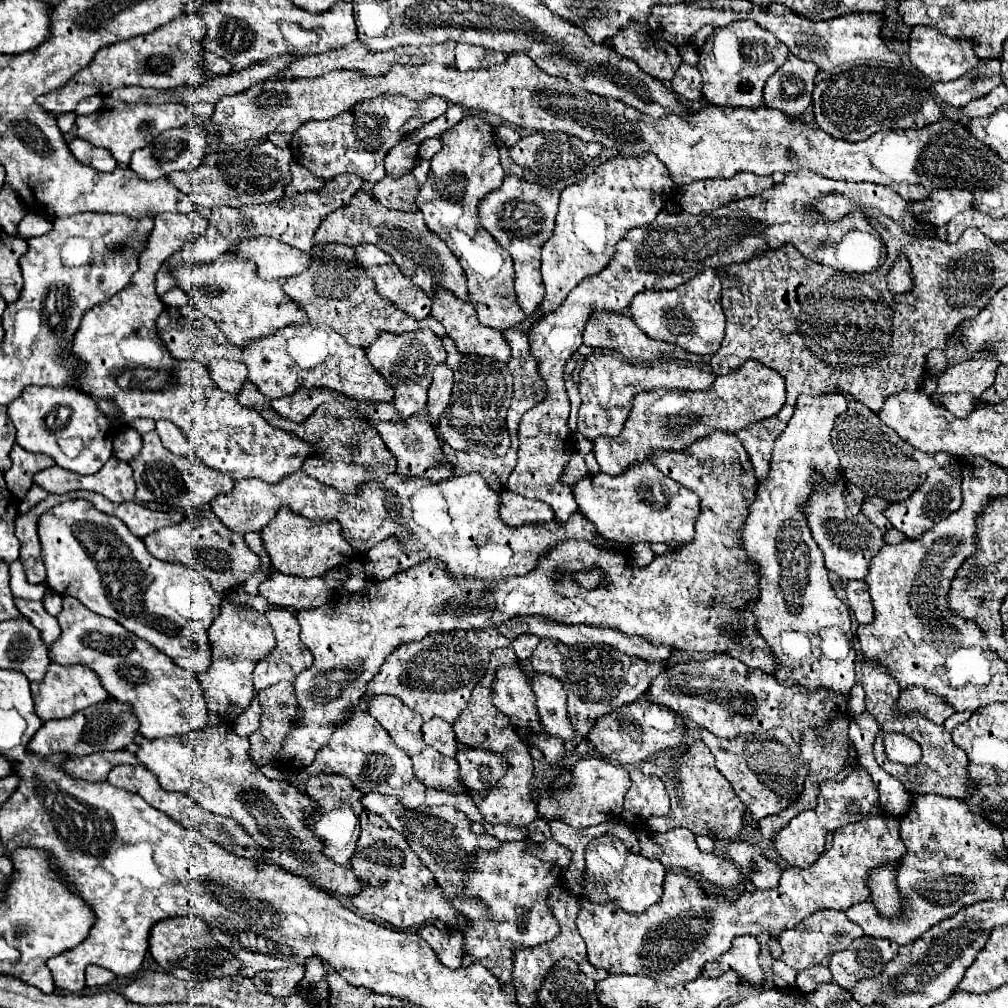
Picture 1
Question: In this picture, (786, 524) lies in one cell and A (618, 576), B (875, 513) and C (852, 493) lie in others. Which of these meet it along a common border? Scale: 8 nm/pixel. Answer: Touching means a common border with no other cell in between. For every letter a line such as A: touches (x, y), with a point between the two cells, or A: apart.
A: touches (756, 583)
B: apart
C: touches (815, 542)

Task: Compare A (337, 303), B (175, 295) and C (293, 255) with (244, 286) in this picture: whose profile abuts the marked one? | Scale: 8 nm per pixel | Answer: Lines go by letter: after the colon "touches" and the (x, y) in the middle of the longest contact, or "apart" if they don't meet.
A: touches (294, 302)
B: touches (185, 292)
C: touches (255, 268)

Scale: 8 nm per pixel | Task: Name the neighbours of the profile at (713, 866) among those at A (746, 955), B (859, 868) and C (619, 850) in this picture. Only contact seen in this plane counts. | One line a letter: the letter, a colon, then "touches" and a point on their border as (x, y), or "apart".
A: apart
B: touches (682, 872)
C: touches (655, 859)

